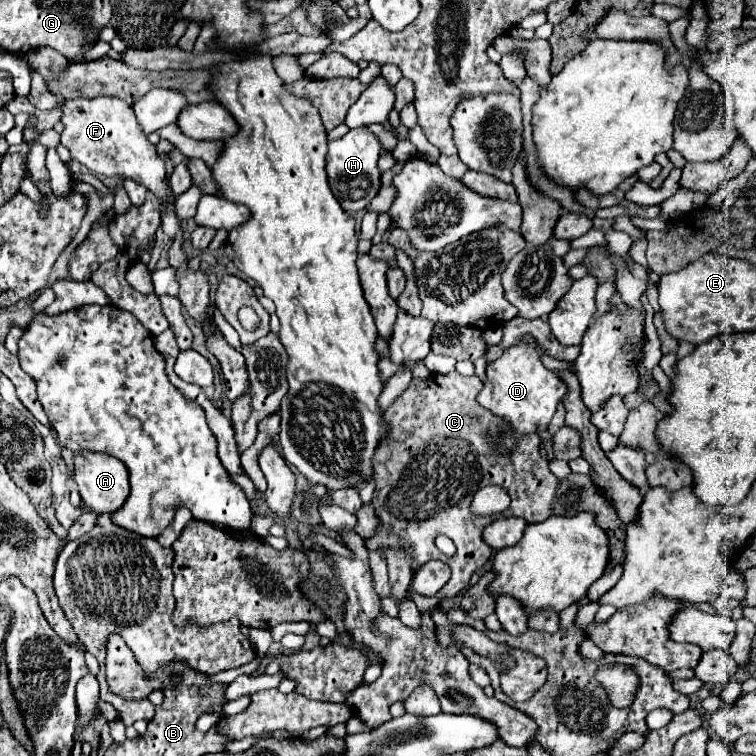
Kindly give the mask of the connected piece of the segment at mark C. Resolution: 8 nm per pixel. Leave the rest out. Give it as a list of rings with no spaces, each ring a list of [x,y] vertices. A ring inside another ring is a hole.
[[[458,371],[448,375],[432,373],[428,379],[412,381],[400,399],[384,413],[384,421],[390,425],[392,433],[376,447],[372,457],[376,481],[372,505],[378,527],[376,533],[364,541],[366,549],[378,553],[382,553],[384,547],[408,549],[412,557],[412,577],[416,569],[430,559],[442,559],[452,569],[450,583],[434,597],[408,591],[420,611],[430,611],[442,599],[458,595],[468,585],[472,573],[492,555],[492,549],[482,541],[482,529],[490,521],[470,519],[470,499],[480,487],[506,487],[512,505],[504,515],[522,517],[528,523],[542,523],[550,517],[552,493],[556,491],[558,479],[550,473],[548,461],[540,457],[540,437],[528,435],[518,441],[516,437],[514,441],[504,441],[506,445],[512,445],[512,455],[496,455],[486,443],[488,427],[476,427],[476,417],[480,423],[492,417],[492,413],[476,401],[480,389],[482,381],[476,375],[464,377]],[[438,533],[444,533],[454,541],[456,553],[452,557],[438,553],[434,545]]]

